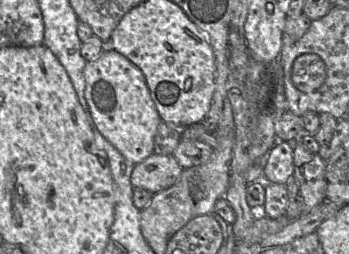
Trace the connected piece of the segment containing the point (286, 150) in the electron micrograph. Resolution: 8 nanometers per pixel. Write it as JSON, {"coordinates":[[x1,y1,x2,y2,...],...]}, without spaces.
{"coordinates":[[277,141,266,156,263,166,265,183,285,184,293,175,293,142]]}

